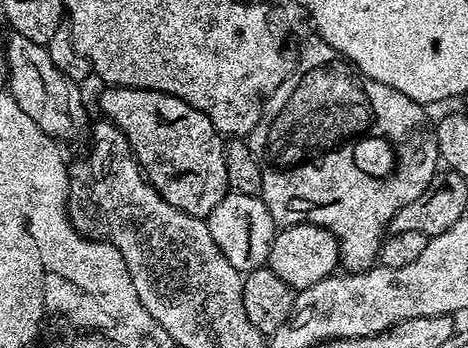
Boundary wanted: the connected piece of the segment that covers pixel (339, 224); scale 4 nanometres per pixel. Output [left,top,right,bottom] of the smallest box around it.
[249,35,441,273]

